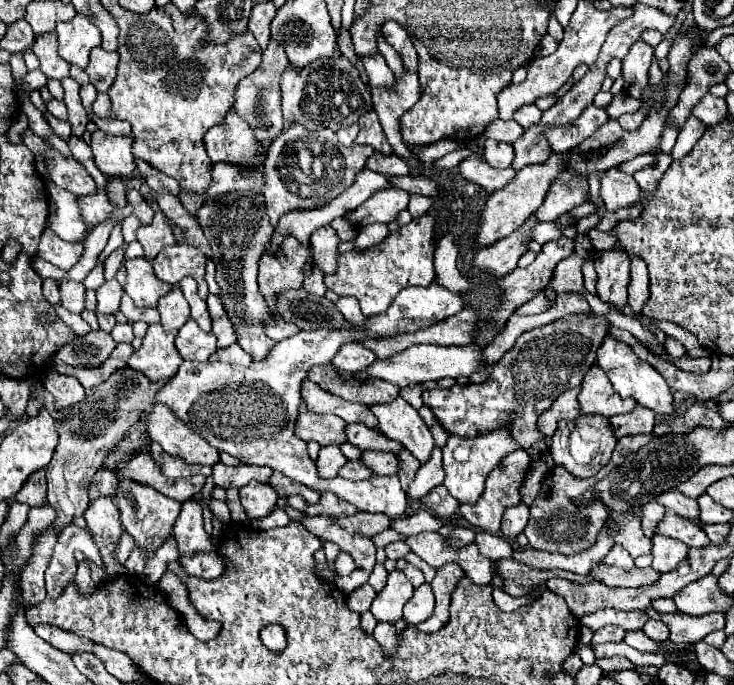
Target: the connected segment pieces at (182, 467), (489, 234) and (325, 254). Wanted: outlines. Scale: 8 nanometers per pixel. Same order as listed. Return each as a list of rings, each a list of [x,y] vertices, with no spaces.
[[[150,443],[150,453],[154,457],[154,461],[162,467],[164,475],[170,477],[170,479],[180,479],[180,477],[188,477],[188,475],[210,475],[212,469],[210,467],[202,467],[202,465],[190,465],[186,463],[182,457],[176,457],[176,455],[170,455],[166,453],[158,443]]]
[[[552,153],[548,157],[548,161],[536,163],[536,165],[526,165],[524,169],[518,171],[518,175],[514,177],[514,181],[510,181],[510,185],[494,191],[482,209],[482,225],[480,225],[480,231],[476,237],[476,245],[478,247],[492,245],[494,241],[498,241],[498,239],[510,235],[514,229],[518,229],[526,221],[526,217],[530,217],[530,213],[534,213],[542,205],[542,201],[548,193],[548,187],[566,167],[568,167],[568,155]]]
[[[330,225],[320,227],[320,229],[316,229],[312,233],[310,247],[312,247],[313,251],[313,262],[324,273],[332,273],[334,271],[336,257],[338,257],[338,245],[340,245],[340,237]]]

